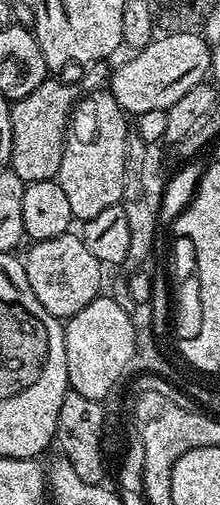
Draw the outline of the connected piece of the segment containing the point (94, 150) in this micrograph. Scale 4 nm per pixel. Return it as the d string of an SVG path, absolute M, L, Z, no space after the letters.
M128 120L117 125L117 135L111 135L111 141L105 143L65 143L63 163L59 163L59 171L55 180L63 187L67 199L71 202L71 211L78 222L95 219L99 211L107 211L107 207L120 205L124 187L124 155L131 148L131 125Z

